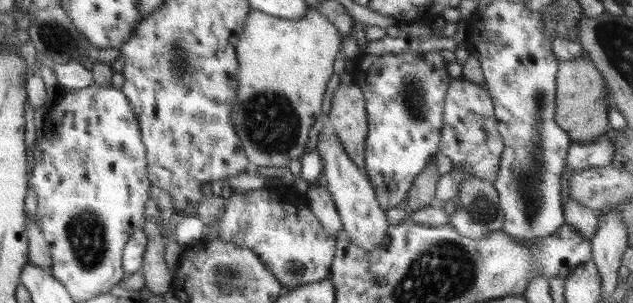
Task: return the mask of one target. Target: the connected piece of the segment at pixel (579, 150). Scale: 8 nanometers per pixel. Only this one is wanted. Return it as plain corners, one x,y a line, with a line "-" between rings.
599,136
589,144
571,144
567,153
567,166
573,173
588,167
601,167
611,164
613,156
613,143
610,143
609,136

